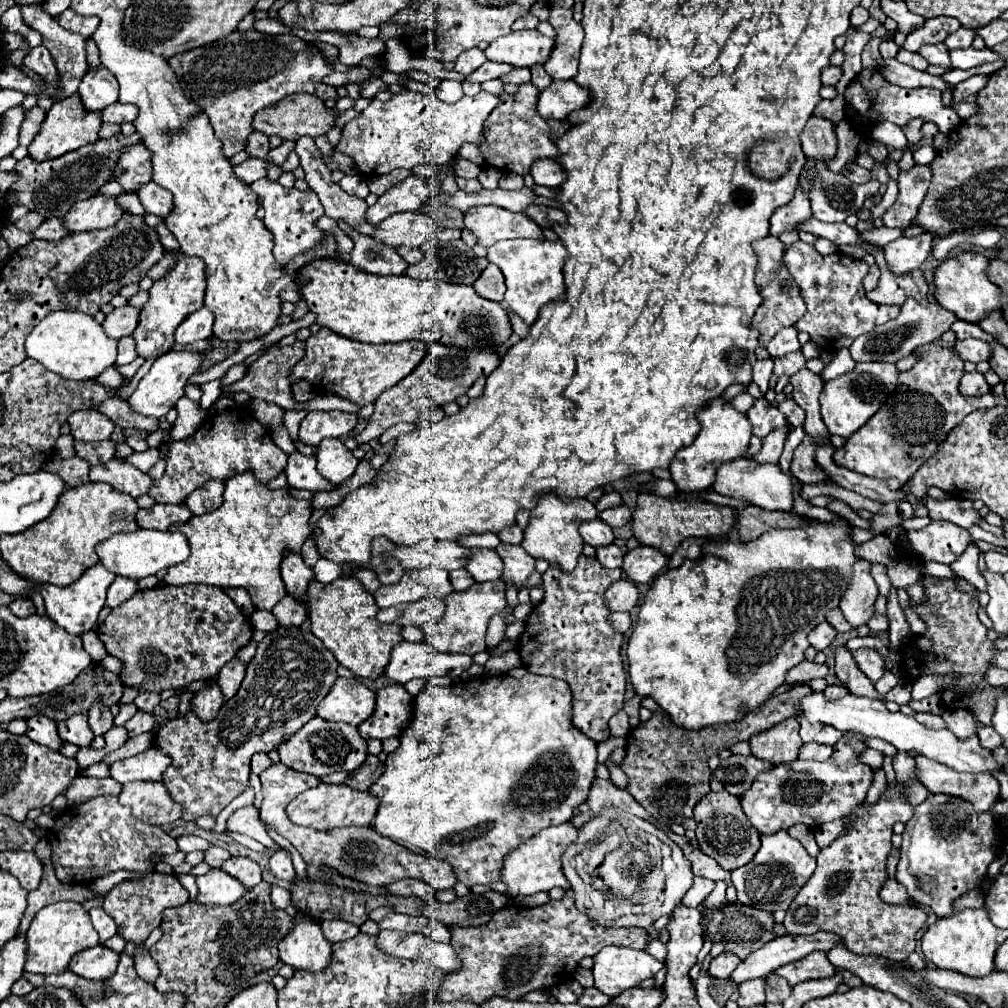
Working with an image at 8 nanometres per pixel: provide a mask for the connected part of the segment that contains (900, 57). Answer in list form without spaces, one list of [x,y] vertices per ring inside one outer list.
[[[900,48],[895,58],[901,63],[907,64],[921,71],[925,71],[929,65],[926,59],[920,56],[919,53],[912,53],[903,48]]]

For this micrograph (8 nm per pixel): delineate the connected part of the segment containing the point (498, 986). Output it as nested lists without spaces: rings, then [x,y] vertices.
[[[566,890],[562,900],[550,900],[538,908],[508,906],[486,926],[450,926],[452,948],[462,960],[462,968],[448,972],[440,984],[440,1002],[476,1002],[502,996],[520,1000],[538,988],[552,988],[570,980],[576,972],[578,960],[594,956],[608,944],[644,950],[648,932],[644,928],[604,928],[578,912],[572,890]]]

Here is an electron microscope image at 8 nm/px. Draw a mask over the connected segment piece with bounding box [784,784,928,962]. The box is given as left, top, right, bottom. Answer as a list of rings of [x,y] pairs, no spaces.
[[[896,784],[894,792],[884,792],[880,802],[868,810],[868,812],[854,812],[858,818],[850,824],[850,830],[836,838],[828,848],[822,848],[818,854],[818,866],[808,880],[808,884],[798,892],[796,900],[790,904],[784,920],[784,928],[788,934],[816,934],[818,930],[828,930],[838,934],[844,942],[846,948],[854,954],[874,954],[874,956],[884,956],[894,962],[906,962],[908,954],[914,952],[916,948],[916,932],[924,926],[926,914],[918,908],[910,906],[892,906],[880,900],[878,890],[886,880],[886,856],[892,848],[890,836],[892,836],[892,826],[894,822],[908,822],[912,818],[912,808],[904,802],[900,794],[900,786]]]

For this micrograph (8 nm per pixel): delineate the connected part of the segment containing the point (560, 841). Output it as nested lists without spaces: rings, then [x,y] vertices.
[[[568,822],[560,824],[560,826],[550,826],[540,830],[536,836],[532,836],[530,840],[526,840],[524,844],[520,844],[516,850],[512,850],[506,858],[504,858],[504,866],[500,872],[500,880],[506,884],[508,894],[510,896],[530,896],[542,890],[552,890],[554,886],[560,888],[570,888],[568,880],[562,874],[562,866],[560,866],[560,856],[564,854],[566,846],[570,842],[574,842],[574,836],[578,834],[578,830],[574,826],[570,826]]]

